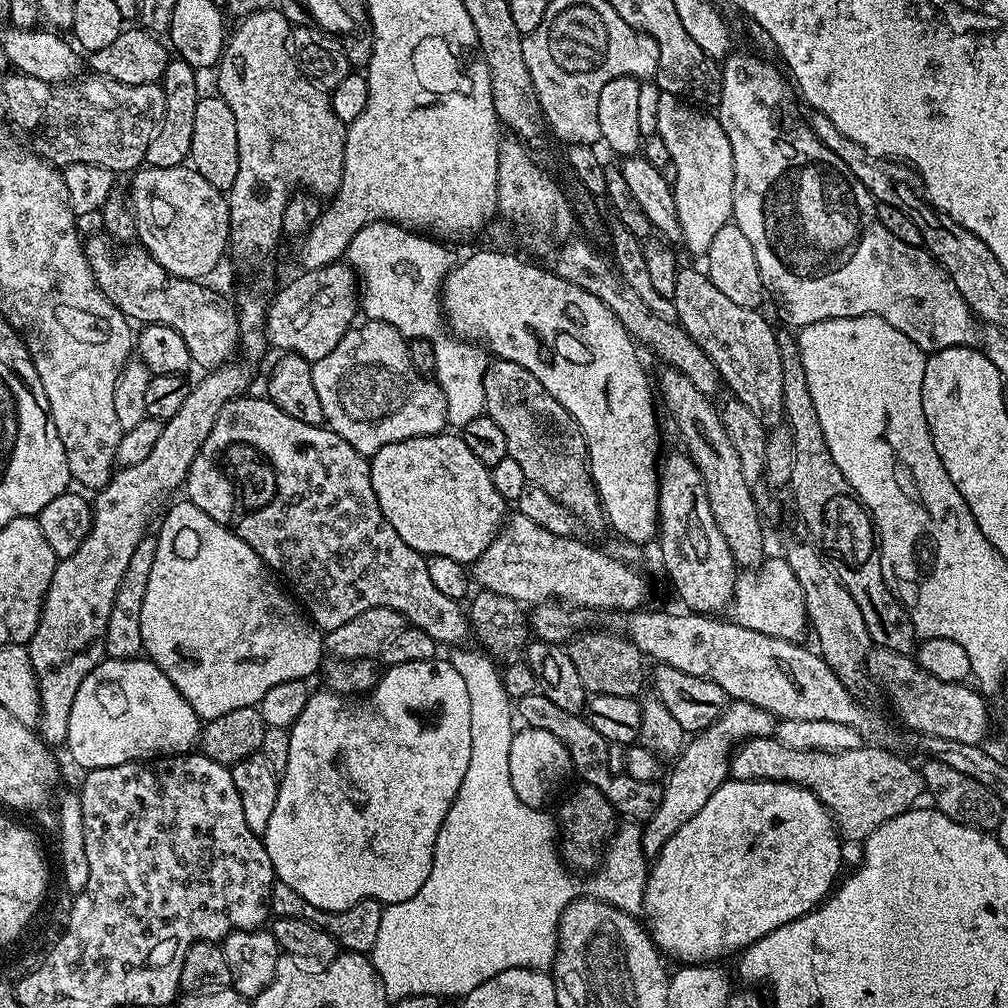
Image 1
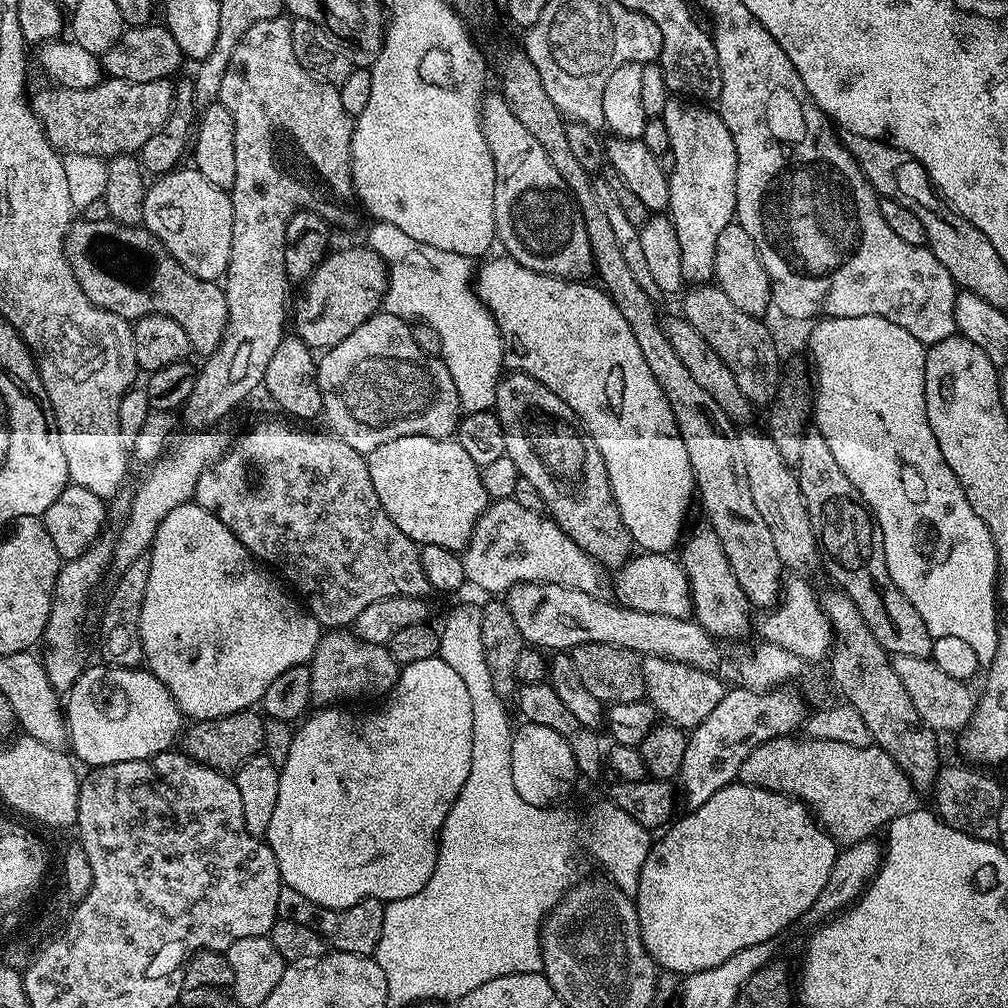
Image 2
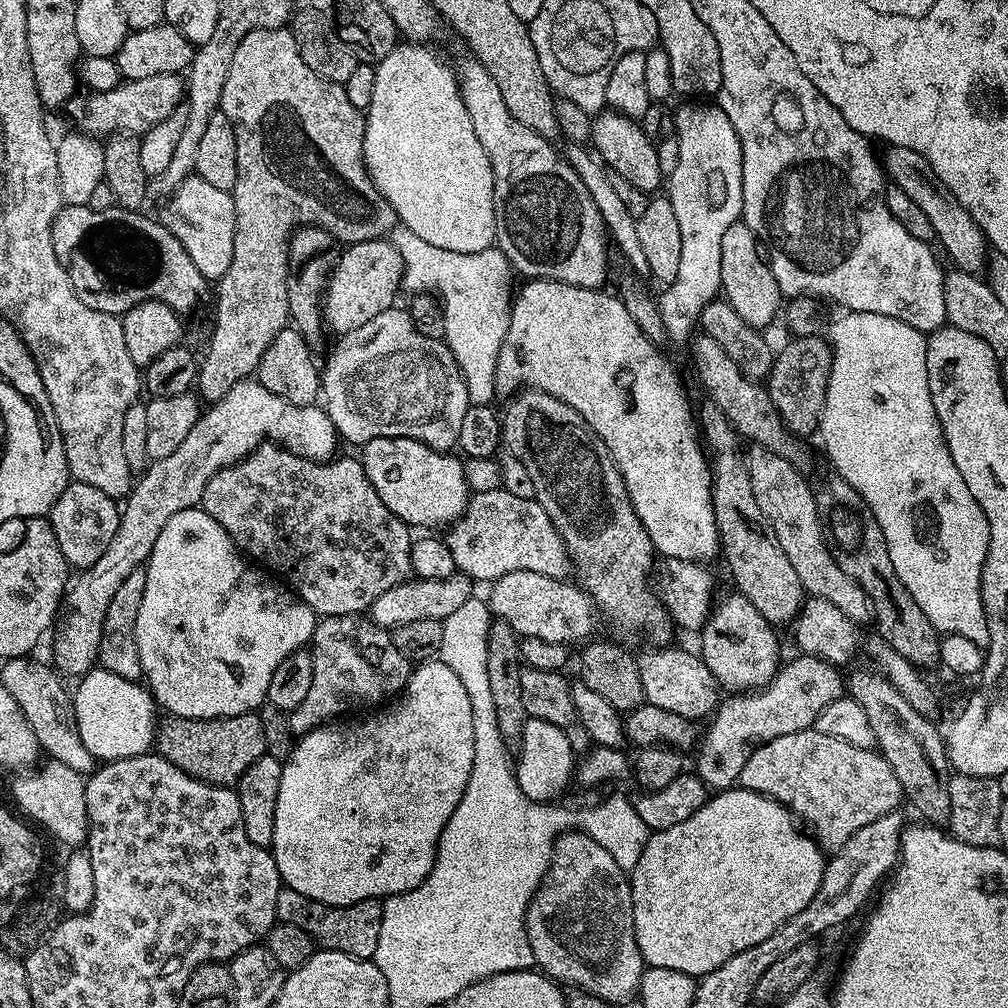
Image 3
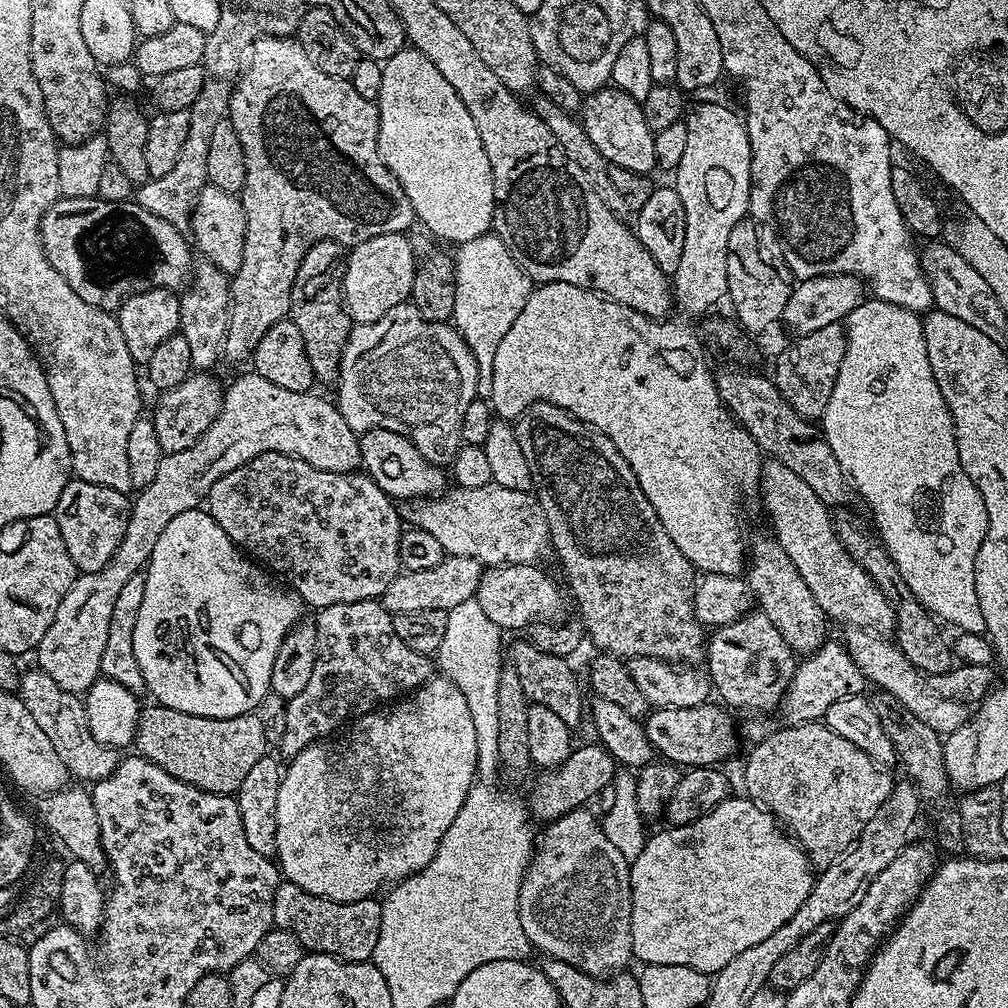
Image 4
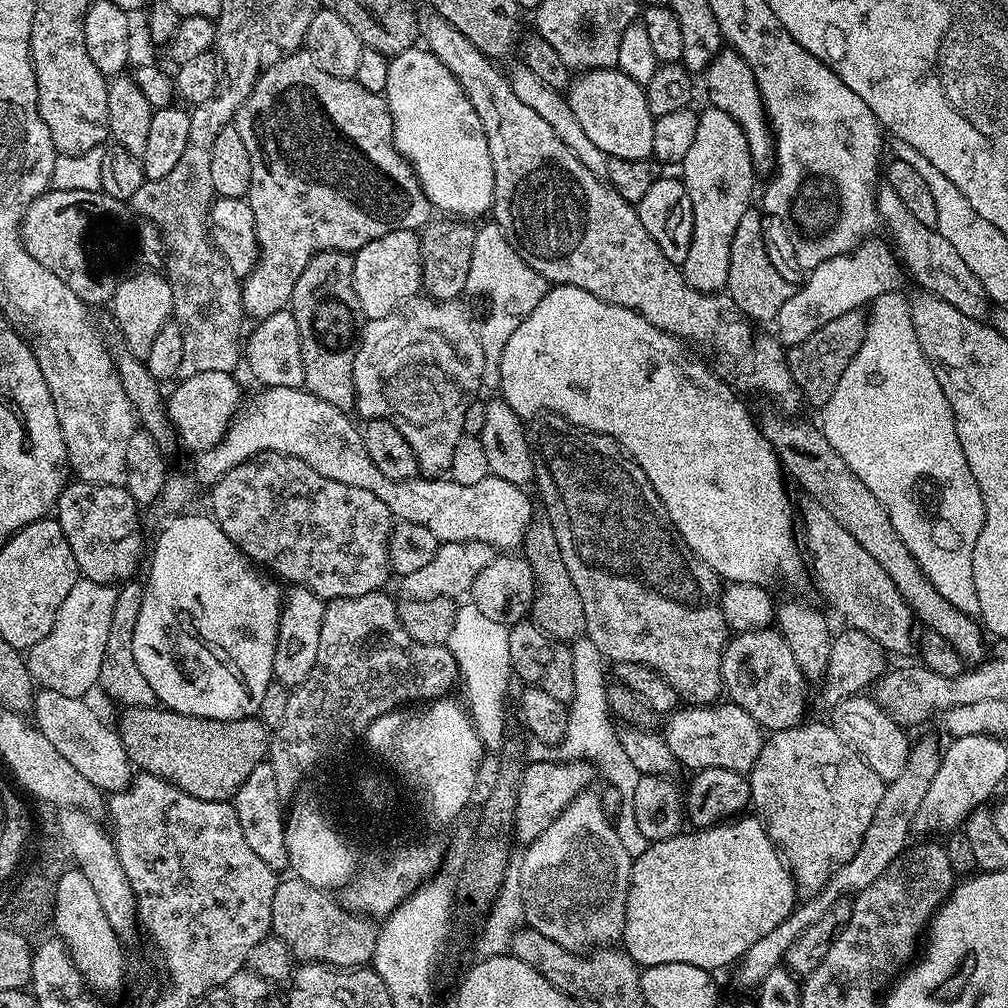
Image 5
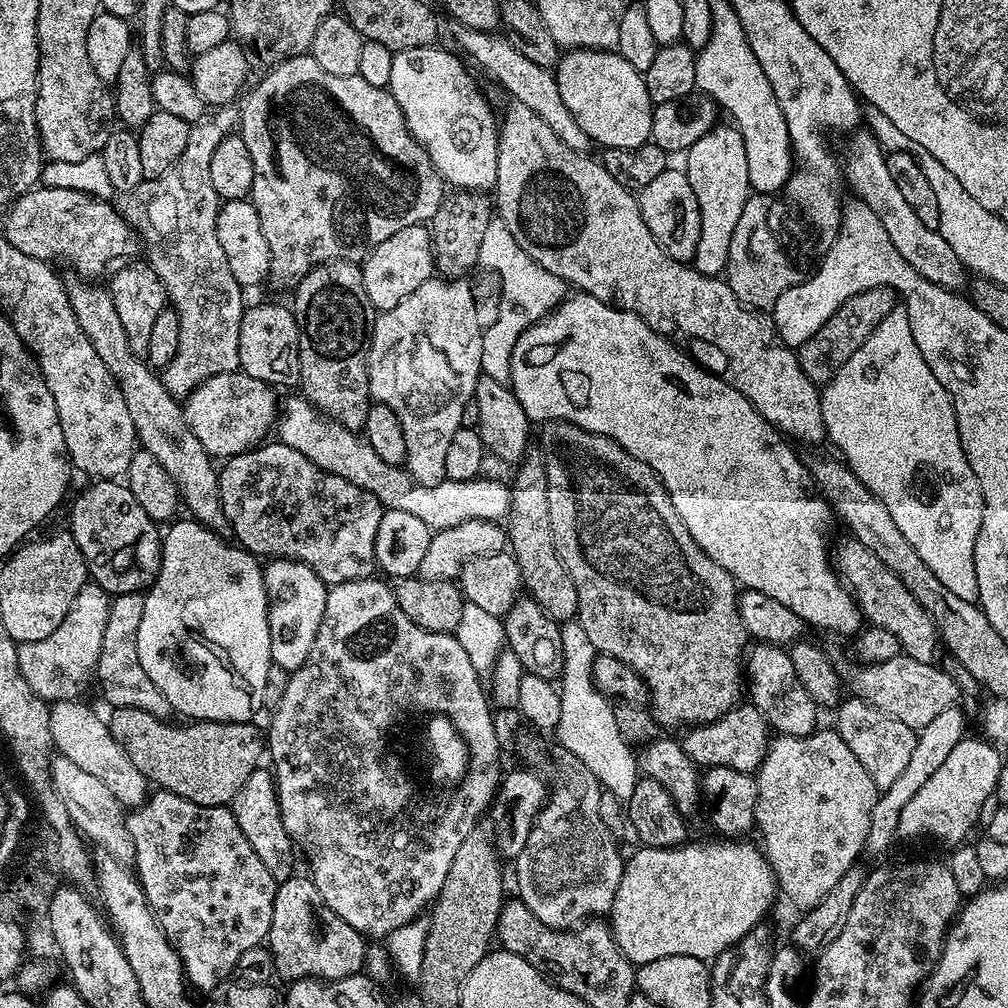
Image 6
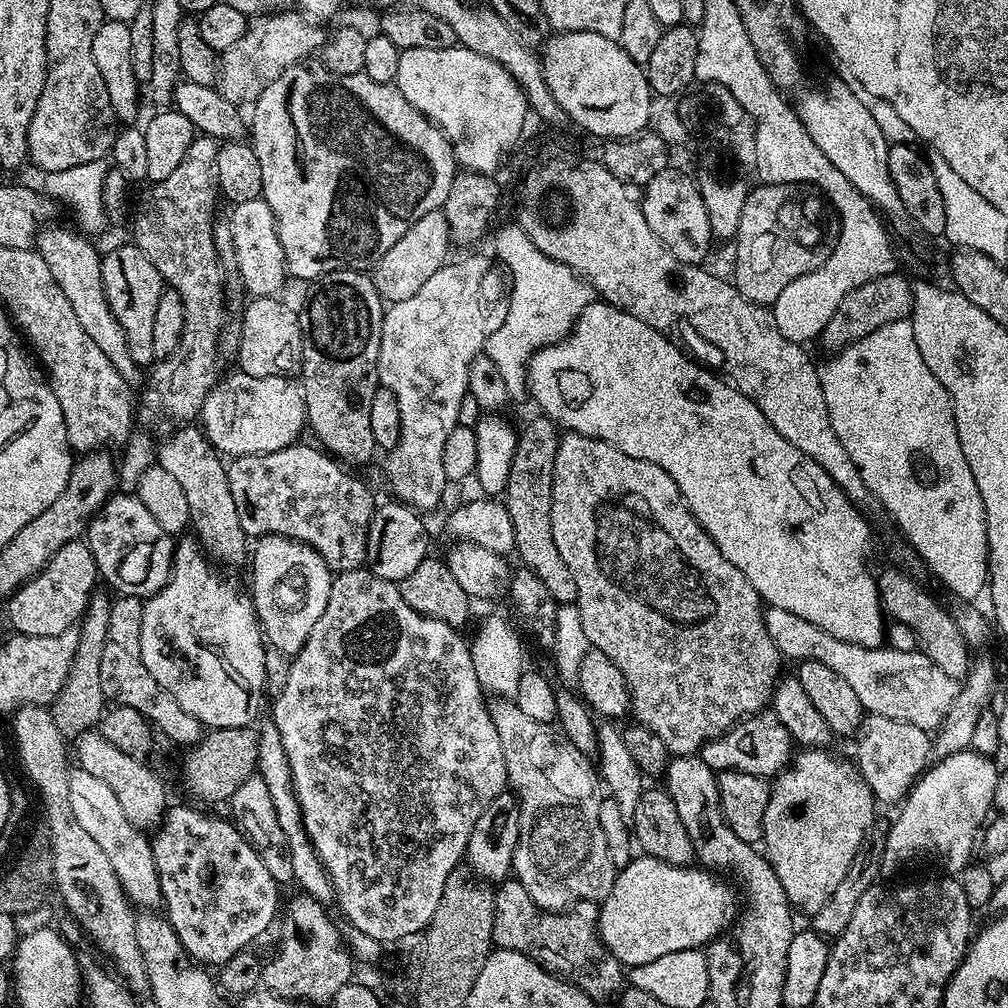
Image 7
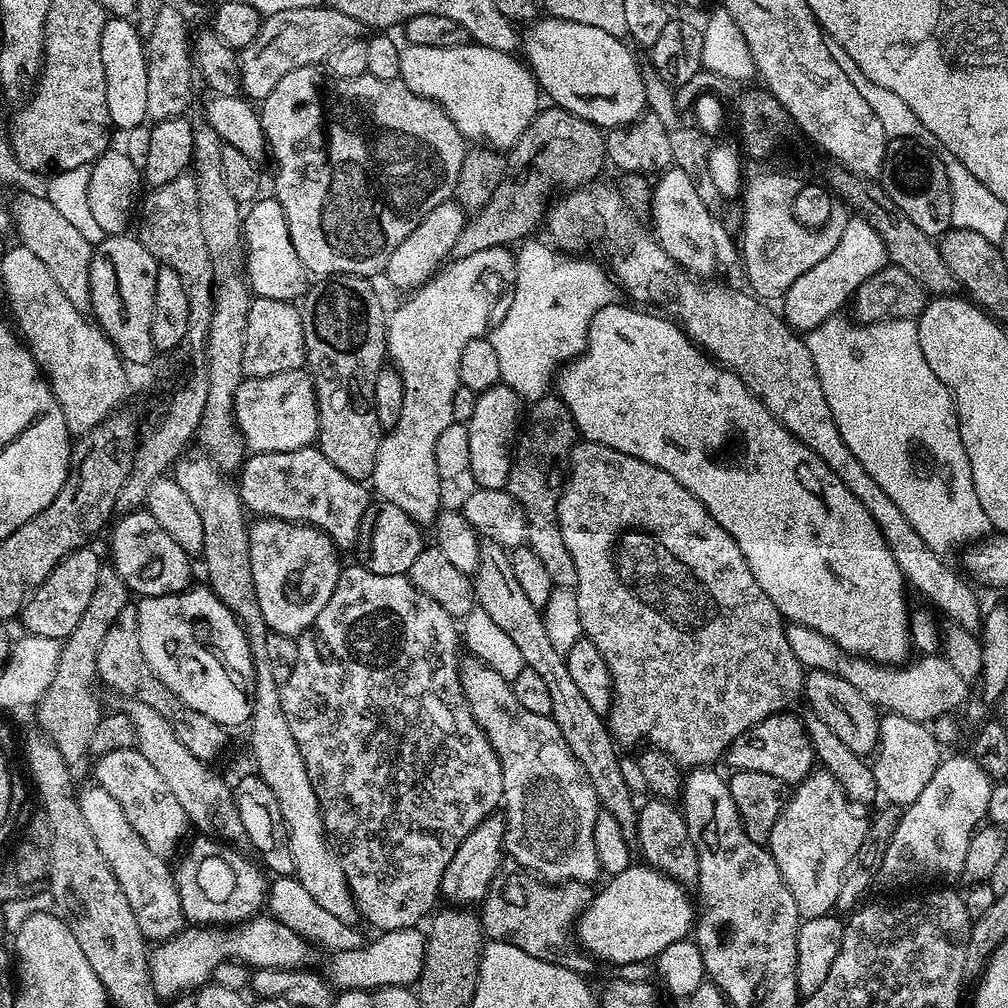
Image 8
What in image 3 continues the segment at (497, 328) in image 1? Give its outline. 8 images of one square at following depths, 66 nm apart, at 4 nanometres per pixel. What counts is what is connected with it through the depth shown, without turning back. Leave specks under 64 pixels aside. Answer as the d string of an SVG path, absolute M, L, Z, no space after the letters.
M528 278L523 281L524 285L518 288L512 302L512 313L510 322L506 330L506 338L500 347L498 354L498 366L496 367L497 389L512 388L519 389L521 386L537 388L539 392L550 394L566 406L570 406L578 413L584 421L598 434L598 438L608 448L608 453L614 458L622 478L626 482L626 490L646 534L650 538L653 549L657 553L661 552L661 557L667 559L682 559L697 562L707 562L712 560L721 551L720 535L716 529L716 519L714 518L714 506L712 505L712 470L709 457L706 455L705 445L702 443L701 433L698 431L698 416L694 411L694 404L688 401L688 396L684 393L684 388L680 385L680 380L676 377L676 372L672 369L672 364L659 352L654 341L647 336L630 318L626 306L622 306L619 295L611 291L597 290L595 288L583 288L582 286L570 286L557 280L537 280Z

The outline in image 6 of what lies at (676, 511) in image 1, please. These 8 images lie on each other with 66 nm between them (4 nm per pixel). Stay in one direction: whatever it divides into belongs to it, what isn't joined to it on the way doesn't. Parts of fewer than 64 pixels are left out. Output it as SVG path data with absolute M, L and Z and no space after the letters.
M760 642L755 646L746 656L746 696L752 707L763 714L769 729L781 736L809 736L817 731L821 709L806 694L806 686L802 686L802 678L794 670L791 655L775 644Z

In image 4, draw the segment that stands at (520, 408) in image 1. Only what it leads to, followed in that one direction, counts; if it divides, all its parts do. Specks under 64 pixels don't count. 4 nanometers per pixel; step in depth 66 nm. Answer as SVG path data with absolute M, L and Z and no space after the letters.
M537 402L524 409L521 416L514 421L518 446L522 446L522 454L526 462L530 462L530 474L532 475L532 487L534 495L540 501L541 508L545 512L546 522L549 523L549 534L551 536L551 551L556 551L556 556L560 559L560 564L564 567L564 576L568 579L568 584L572 587L572 596L576 599L576 604L580 607L578 613L582 621L582 627L589 641L593 640L597 644L599 651L604 654L611 654L621 658L629 656L653 656L659 660L669 662L696 662L705 655L706 652L706 628L696 619L693 608L693 584L694 569L692 563L685 558L678 546L674 546L672 539L666 530L661 526L660 520L656 516L654 506L642 494L642 486L638 486L638 478L634 470L622 458L622 454L610 442L606 434L602 434L597 428L589 428L581 420L571 416L565 408L559 408L553 404Z

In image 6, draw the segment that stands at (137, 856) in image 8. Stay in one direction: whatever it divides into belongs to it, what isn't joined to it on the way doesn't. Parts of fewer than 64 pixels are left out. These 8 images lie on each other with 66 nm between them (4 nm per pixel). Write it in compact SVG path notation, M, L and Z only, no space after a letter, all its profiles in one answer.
M59 754L51 757L50 779L62 802L66 802L66 810L77 829L93 845L100 844L96 846L111 854L119 864L131 865L136 859L136 851L134 838L130 838L126 809L114 794L110 794L110 789L101 780L94 778L94 774L80 769L76 763L70 762L70 758Z

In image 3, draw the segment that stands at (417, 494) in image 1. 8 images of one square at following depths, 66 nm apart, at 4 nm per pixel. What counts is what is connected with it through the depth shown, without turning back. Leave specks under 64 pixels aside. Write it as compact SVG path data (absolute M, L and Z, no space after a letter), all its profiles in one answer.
M405 436L374 438L363 444L359 452L359 462L374 490L378 490L378 498L386 502L402 523L413 529L440 530L436 528L451 526L468 507L470 489L464 473L464 460L459 455L448 454L442 458L441 453L430 446Z

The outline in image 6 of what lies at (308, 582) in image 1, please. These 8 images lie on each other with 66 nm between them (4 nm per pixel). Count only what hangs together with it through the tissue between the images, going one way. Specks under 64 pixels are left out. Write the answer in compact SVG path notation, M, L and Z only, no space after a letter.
M279 442L261 443L248 451L229 456L219 469L222 510L228 519L228 527L235 543L257 558L283 558L300 560L322 578L326 585L367 580L377 571L374 538L378 538L378 526L385 512L383 504L362 486L346 482L334 474L324 472L306 454L298 454L290 446Z

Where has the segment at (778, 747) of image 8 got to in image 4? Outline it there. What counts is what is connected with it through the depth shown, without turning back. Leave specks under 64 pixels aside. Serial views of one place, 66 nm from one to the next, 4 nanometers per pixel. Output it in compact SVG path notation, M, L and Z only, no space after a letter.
M715 703L685 708L652 708L643 721L646 738L659 755L660 752L664 755L661 757L665 761L685 769L723 765L723 760L736 752L736 724L732 721L733 713Z

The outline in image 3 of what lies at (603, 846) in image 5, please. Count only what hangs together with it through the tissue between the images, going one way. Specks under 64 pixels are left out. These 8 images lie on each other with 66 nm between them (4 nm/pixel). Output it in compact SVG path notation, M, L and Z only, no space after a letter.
M569 830L556 839L556 845L552 848L552 864L540 888L532 893L524 925L536 964L553 981L561 985L569 984L569 989L597 996L609 1006L624 1004L631 996L633 999L639 993L646 965L634 934L630 876L618 866L618 862L614 862L610 850L598 846L598 842L594 842L594 838L590 838L587 832Z

